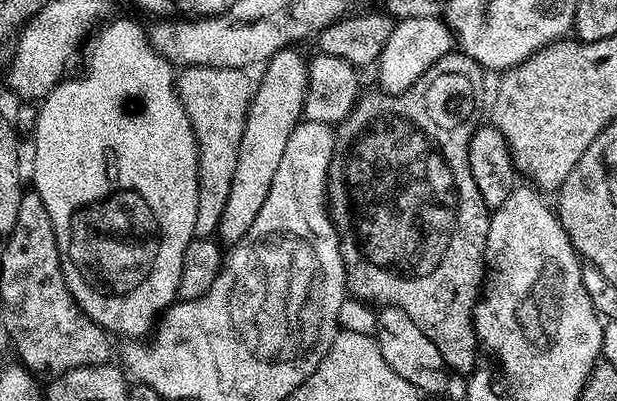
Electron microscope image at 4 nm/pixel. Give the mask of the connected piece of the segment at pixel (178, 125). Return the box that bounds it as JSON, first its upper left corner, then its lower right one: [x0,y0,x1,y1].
[32,18,200,340]

